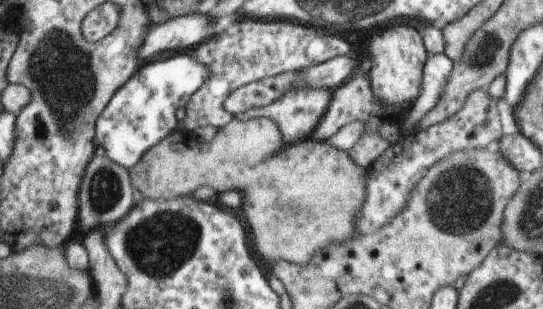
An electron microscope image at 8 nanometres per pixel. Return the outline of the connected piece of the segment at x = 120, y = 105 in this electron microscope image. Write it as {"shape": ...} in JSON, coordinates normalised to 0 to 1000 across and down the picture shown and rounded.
{"shape":[[[344,165],[339,178],[322,178],[300,197],[278,197],[258,210],[245,249],[208,311],[206,327],[199,333],[192,366],[179,388],[179,469],[190,472],[204,515],[210,515],[217,531],[239,553],[247,534],[256,528],[256,518],[273,482],[287,472],[298,450],[326,424],[331,395],[322,379],[326,359],[341,353],[348,327],[352,327],[354,307],[363,301],[389,249],[390,223],[381,207],[363,194],[359,181],[348,178]]]}

